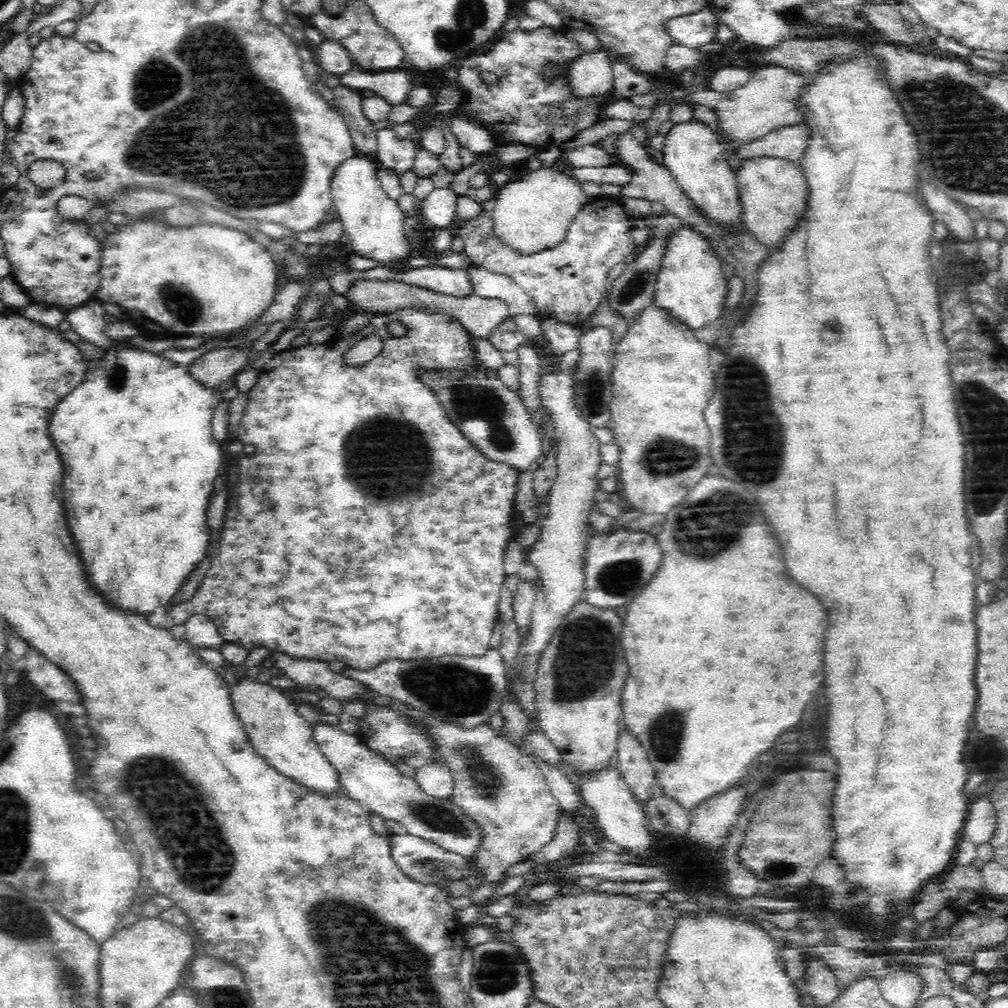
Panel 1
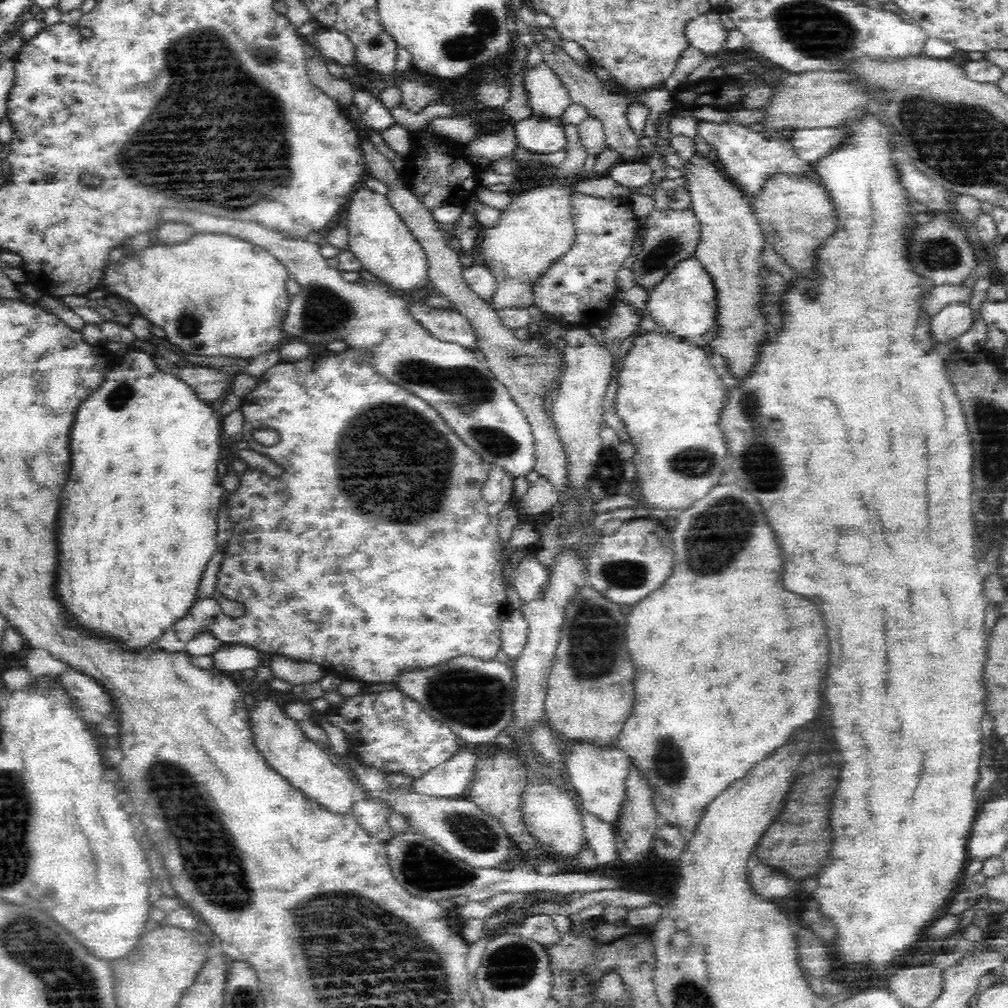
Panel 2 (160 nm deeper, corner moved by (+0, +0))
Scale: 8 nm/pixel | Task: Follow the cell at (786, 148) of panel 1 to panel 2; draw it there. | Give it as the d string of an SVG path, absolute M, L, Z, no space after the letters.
M838 127L794 129L787 141L792 145L796 158L814 164L821 156L834 150L844 138Z

